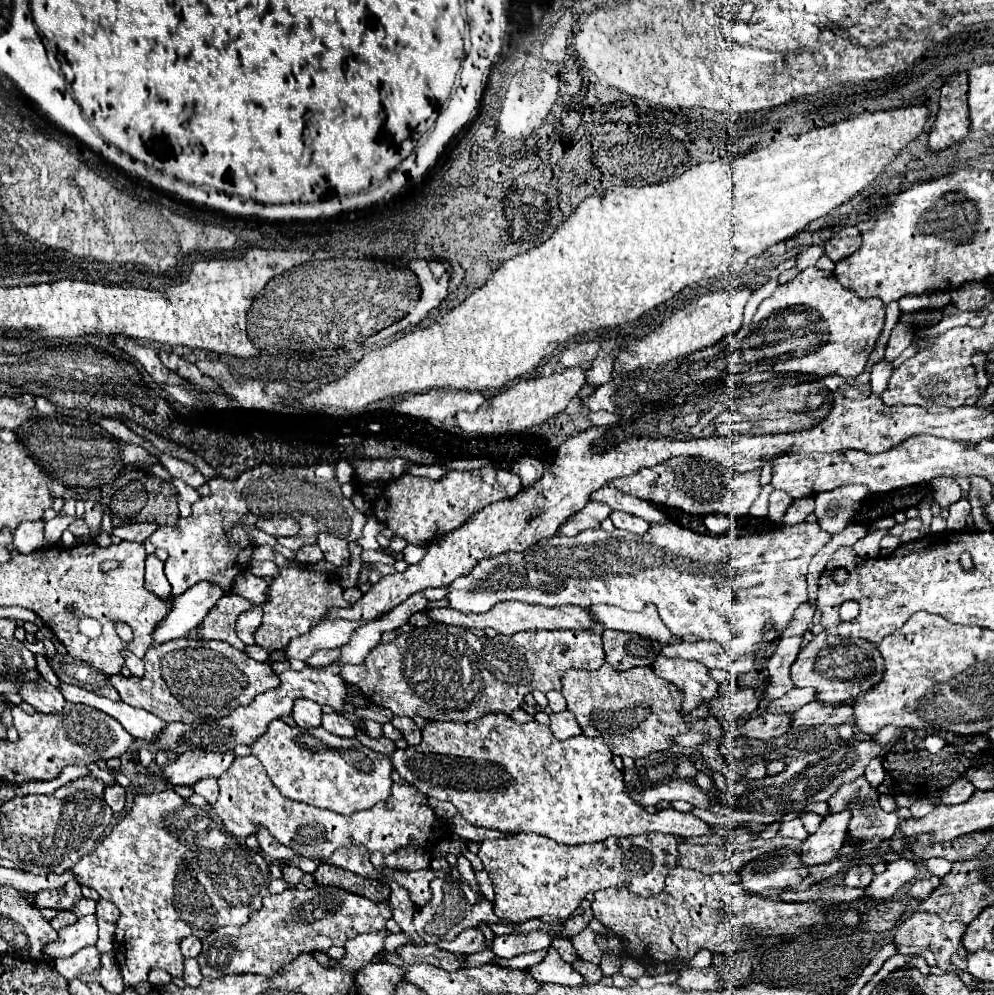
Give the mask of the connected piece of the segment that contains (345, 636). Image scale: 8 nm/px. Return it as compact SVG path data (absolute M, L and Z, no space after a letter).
M322 620L318 626L310 628L310 632L290 640L286 646L286 658L306 660L320 648L340 648L348 644L352 632L360 626L362 624L354 624L354 620Z

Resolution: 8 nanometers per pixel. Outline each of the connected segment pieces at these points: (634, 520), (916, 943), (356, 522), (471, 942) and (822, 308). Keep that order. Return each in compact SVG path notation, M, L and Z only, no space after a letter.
M612 512L610 520L614 522L616 528L622 528L622 530L628 530L634 534L644 534L650 528L650 524L646 520L632 516L632 514L626 514L626 512Z
M912 912L896 928L894 942L930 950L938 960L940 970L950 970L950 956L956 952L966 926L960 922L946 922L932 912Z
M260 464L244 474L240 474L240 478L236 480L222 480L222 478L212 478L210 480L210 494L204 496L200 502L192 504L192 514L188 518L180 518L178 526L160 526L148 540L156 546L168 552L168 560L164 562L166 566L166 578L172 586L172 596L180 596L186 590L190 590L194 584L206 580L212 582L216 586L220 586L224 592L232 590L232 582L234 578L246 568L246 564L250 564L250 556L252 556L252 548L254 542L246 532L248 528L254 528L256 522L260 518L272 518L272 516L290 516L300 524L300 532L292 538L276 538L278 544L290 548L290 550L298 550L302 544L316 544L316 536L326 532L344 540L358 540L362 536L362 526L366 524L366 516L362 512L358 512L352 504L350 498L346 498L340 492L340 484L334 478L334 466L332 464L318 464L318 466L298 466L298 468L290 468L290 466L268 466L268 464Z
M466 928L456 940L452 942L440 942L438 944L442 950L454 952L454 954L474 954L486 948L486 938L478 928Z
M806 268L792 282L778 286L772 296L762 300L754 322L760 322L764 328L778 328L778 324L786 322L800 328L814 328L814 352L790 360L790 372L812 376L838 374L850 378L864 370L868 354L874 350L884 324L884 304L874 298L862 300L854 296L854 292L844 288L830 272Z

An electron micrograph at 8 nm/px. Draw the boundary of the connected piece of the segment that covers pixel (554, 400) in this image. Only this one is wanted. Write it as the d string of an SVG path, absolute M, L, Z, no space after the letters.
M568 368L552 376L520 380L510 390L504 390L498 396L488 398L476 414L458 412L456 422L464 432L482 436L505 435L508 432L522 432L532 426L540 426L556 414L560 414L568 406L568 402L582 390L584 374L586 372L582 368Z

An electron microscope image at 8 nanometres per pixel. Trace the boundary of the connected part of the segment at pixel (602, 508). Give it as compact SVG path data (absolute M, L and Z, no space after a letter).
M590 500L580 512L576 512L570 520L566 520L566 524L562 524L562 528L558 528L558 534L574 536L588 528L600 528L600 522L604 518L608 518L610 512L612 510L606 504L598 504L598 502Z

